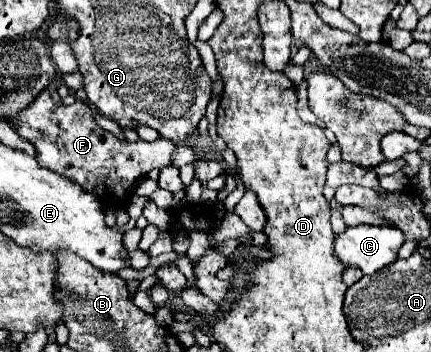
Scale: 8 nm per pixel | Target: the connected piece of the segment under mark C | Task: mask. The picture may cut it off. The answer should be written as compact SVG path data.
M372 224L346 226L334 240L334 256L342 260L344 266L356 266L364 274L374 274L396 260L402 242L404 236L398 228Z

